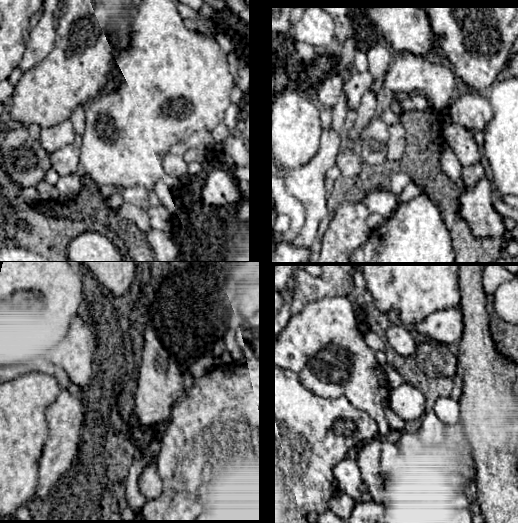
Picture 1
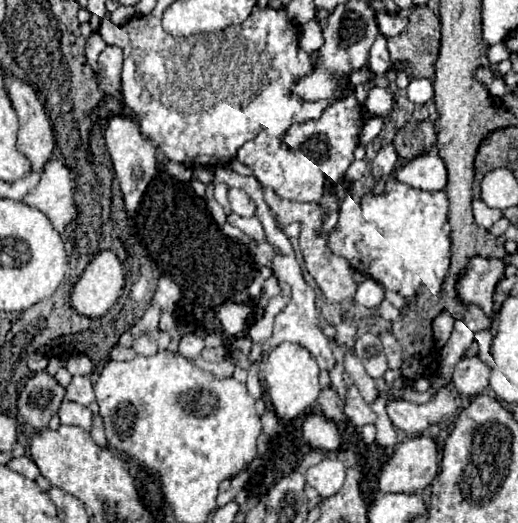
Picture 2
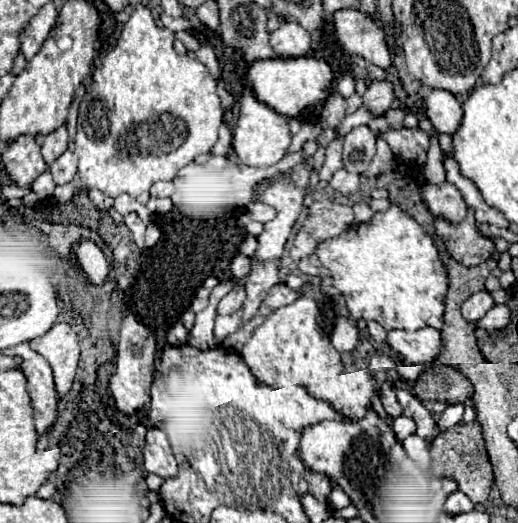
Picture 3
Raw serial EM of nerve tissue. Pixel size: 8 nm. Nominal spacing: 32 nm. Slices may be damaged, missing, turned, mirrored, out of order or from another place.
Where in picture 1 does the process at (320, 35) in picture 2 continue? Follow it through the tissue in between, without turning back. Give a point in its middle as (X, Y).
(349, 474)

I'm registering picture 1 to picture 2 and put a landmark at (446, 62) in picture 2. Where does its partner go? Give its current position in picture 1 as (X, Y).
(477, 434)

